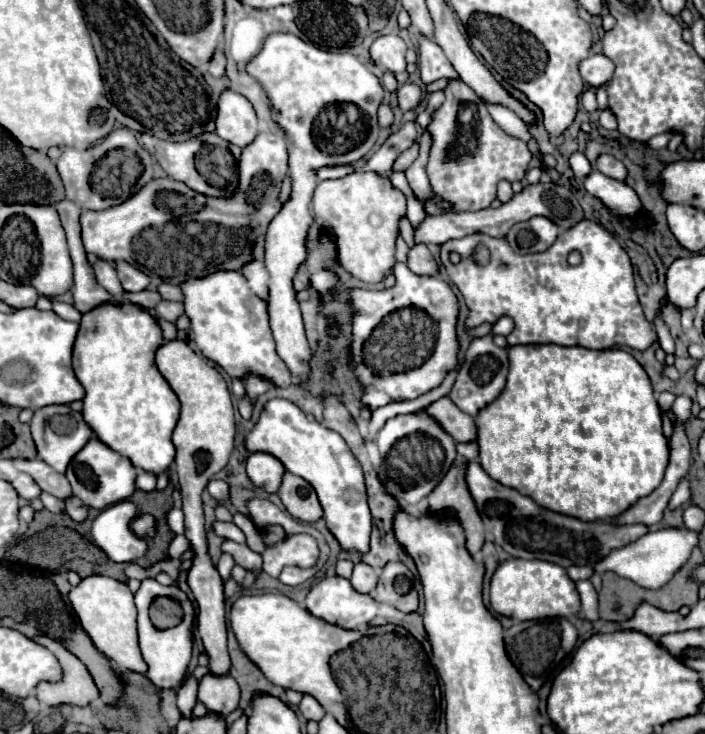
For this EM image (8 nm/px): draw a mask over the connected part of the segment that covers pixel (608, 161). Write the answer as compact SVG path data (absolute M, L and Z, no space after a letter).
M600 154L596 158L594 166L596 166L596 170L600 170L602 174L606 174L610 178L616 178L616 180L624 180L626 178L624 164L620 160L616 160L614 156L610 156L610 154Z

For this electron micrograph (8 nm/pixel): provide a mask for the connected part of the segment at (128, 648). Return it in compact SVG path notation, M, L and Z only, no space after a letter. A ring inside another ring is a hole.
M92 574L88 578L82 578L78 586L70 588L68 600L72 604L72 610L76 612L84 632L88 632L94 646L112 660L118 668L134 670L134 672L146 672L146 662L142 660L140 648L138 648L138 634L136 634L136 606L134 606L134 594L128 590L124 582L118 582L108 576Z

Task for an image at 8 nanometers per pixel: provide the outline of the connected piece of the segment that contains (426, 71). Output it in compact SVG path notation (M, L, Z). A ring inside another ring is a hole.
M416 34L418 40L418 68L420 68L420 76L424 80L424 84L438 80L438 78L458 78L456 70L452 68L452 64L448 62L448 58L444 56L442 48L428 40L426 36Z

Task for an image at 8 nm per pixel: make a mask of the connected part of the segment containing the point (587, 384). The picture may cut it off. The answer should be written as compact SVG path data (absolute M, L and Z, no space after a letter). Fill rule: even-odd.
M518 344L518 346L508 346L508 360L510 360L510 366L508 366L508 378L506 378L504 390L494 402L484 406L474 420L478 430L476 442L480 448L480 466L488 472L488 476L492 476L494 480L498 480L508 488L516 488L520 494L536 500L536 504L540 504L542 508L548 508L552 512L560 512L566 516L576 516L588 522L618 516L628 506L648 496L660 484L670 456L668 442L662 434L660 408L656 404L656 398L644 368L626 350L588 350L580 346L564 348L558 344Z

